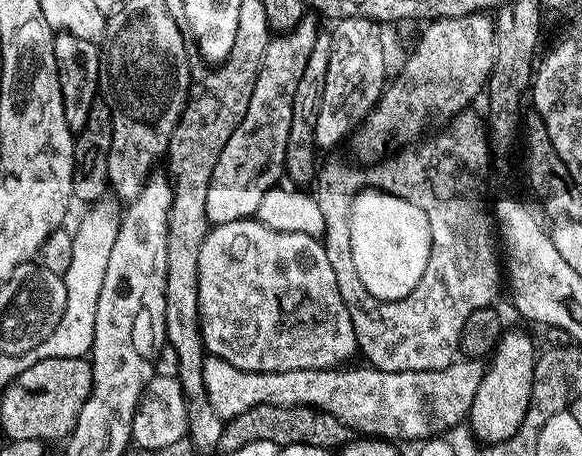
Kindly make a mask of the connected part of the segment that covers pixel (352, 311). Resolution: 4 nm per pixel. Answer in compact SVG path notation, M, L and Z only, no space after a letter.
M337 158L327 161L318 169L313 181L313 195L317 198L317 206L321 206L321 214L325 217L325 230L321 237L325 246L325 254L336 275L337 288L342 301L349 313L349 320L355 331L355 343L358 351L368 365L380 368L383 372L420 372L421 370L441 370L445 366L454 364L459 350L461 326L465 326L465 318L475 310L492 307L493 302L500 295L499 282L502 283L503 274L495 237L494 217L489 209L486 195L479 198L473 196L475 202L470 213L462 218L458 229L434 229L432 234L432 253L429 254L429 264L425 274L414 287L408 297L400 301L379 301L369 294L362 281L357 278L353 268L349 238L349 216L351 199L355 188L361 188L370 183L369 174L359 168L351 168L350 164Z

